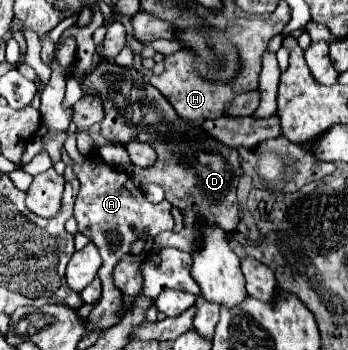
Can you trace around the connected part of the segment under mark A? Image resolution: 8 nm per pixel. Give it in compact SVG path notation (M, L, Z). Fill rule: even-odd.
M89 158L87 164L81 168L73 164L73 170L81 182L81 190L75 200L75 220L79 232L85 234L99 248L103 258L103 264L99 268L99 278L103 282L103 296L101 302L89 314L89 320L101 328L107 328L109 324L115 322L117 312L121 312L121 290L117 290L111 280L115 264L121 260L121 256L129 254L129 246L141 230L149 230L151 234L173 230L171 204L167 200L151 204L149 200L145 200L141 188L135 186L133 180L129 180L127 172L107 166L101 158Z

